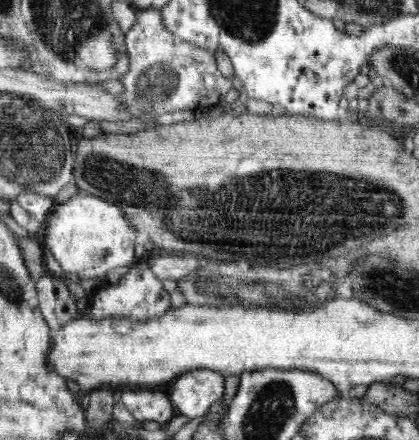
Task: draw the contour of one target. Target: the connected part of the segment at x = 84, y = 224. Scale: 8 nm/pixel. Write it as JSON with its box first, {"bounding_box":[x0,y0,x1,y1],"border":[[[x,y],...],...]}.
{"bounding_box":[36,194,135,278],"border":[[[77,194],[77,196],[72,196],[68,201],[57,205],[53,212],[51,212],[51,216],[48,219],[48,222],[44,224],[45,230],[43,230],[42,237],[36,237],[37,239],[42,239],[42,247],[47,246],[49,248],[49,252],[53,254],[53,258],[59,262],[59,266],[65,270],[65,272],[70,272],[71,274],[76,274],[79,278],[105,278],[105,274],[109,272],[109,270],[113,270],[113,268],[123,268],[123,266],[131,267],[133,265],[133,260],[135,260],[135,230],[127,224],[127,220],[123,218],[123,214],[121,214],[121,210],[117,208],[117,206],[113,206],[113,204],[109,204],[109,202],[105,202],[105,200],[101,200],[101,198],[95,198],[95,196],[85,196],[85,194]]]}

